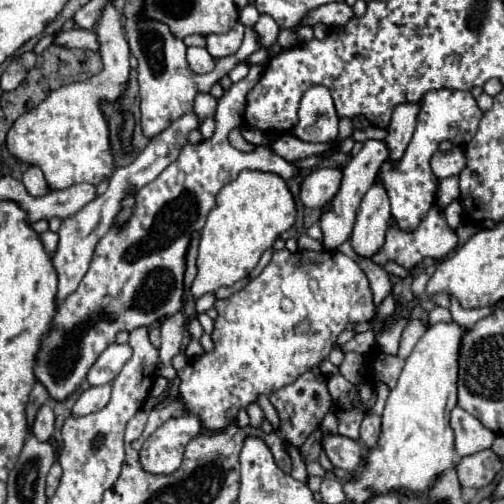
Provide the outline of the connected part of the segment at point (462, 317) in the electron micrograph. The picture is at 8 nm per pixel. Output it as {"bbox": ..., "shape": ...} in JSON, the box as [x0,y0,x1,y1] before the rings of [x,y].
{"bbox":[450,297,494,329],"shape":[[[454,297],[450,299],[450,313],[452,313],[452,319],[464,327],[464,329],[470,329],[474,327],[482,317],[490,315],[494,311],[494,307],[482,307],[482,309],[464,309]]]}

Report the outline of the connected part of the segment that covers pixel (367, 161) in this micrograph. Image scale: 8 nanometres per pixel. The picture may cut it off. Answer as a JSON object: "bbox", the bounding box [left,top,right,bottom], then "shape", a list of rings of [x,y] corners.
{"bbox":[320,141,388,251],"shape":[[[366,141],[362,151],[350,159],[350,163],[344,167],[344,179],[342,179],[342,187],[336,193],[336,197],[332,199],[332,207],[328,211],[322,213],[320,217],[320,227],[324,233],[324,247],[328,251],[338,249],[344,241],[350,239],[350,231],[354,229],[354,219],[356,219],[356,211],[360,207],[360,201],[364,197],[364,193],[368,191],[368,187],[376,181],[378,175],[378,167],[388,159],[388,149],[384,145],[384,141]]]}

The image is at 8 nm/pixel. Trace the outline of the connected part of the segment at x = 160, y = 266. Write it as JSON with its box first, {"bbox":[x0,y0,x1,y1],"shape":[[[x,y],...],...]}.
{"bbox":[34,65,300,401],"shape":[[[250,65],[250,73],[242,81],[232,83],[232,87],[228,91],[224,91],[224,95],[218,99],[218,109],[214,115],[216,133],[210,139],[200,141],[196,145],[186,143],[182,147],[178,159],[172,165],[168,165],[152,183],[148,183],[146,187],[142,187],[136,193],[136,209],[134,209],[130,223],[124,229],[112,227],[98,241],[88,273],[80,281],[78,289],[58,305],[56,317],[52,321],[52,329],[46,335],[46,339],[42,341],[42,347],[38,353],[34,373],[36,373],[36,379],[46,385],[52,399],[64,401],[70,393],[74,393],[78,389],[78,385],[86,379],[86,373],[92,367],[92,363],[100,357],[100,353],[108,345],[114,343],[118,331],[124,331],[124,329],[132,331],[132,329],[142,327],[142,325],[148,327],[150,323],[160,321],[164,317],[170,317],[178,309],[182,309],[184,257],[186,257],[186,249],[190,243],[190,235],[204,227],[210,209],[216,205],[216,195],[226,183],[234,181],[242,169],[270,171],[270,173],[278,173],[282,179],[292,179],[300,173],[296,163],[290,163],[290,161],[274,155],[268,149],[268,145],[258,145],[253,152],[242,153],[228,143],[228,133],[234,127],[242,125],[246,95],[250,91],[250,87],[254,87],[254,83],[258,83],[260,75],[262,75],[262,67]]]}

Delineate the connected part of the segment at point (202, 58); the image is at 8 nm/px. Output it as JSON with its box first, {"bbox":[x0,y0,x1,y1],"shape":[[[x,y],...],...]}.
{"bbox":[188,47,216,73],"shape":[[[188,47],[188,65],[194,73],[210,73],[216,65],[214,57],[204,47]]]}

